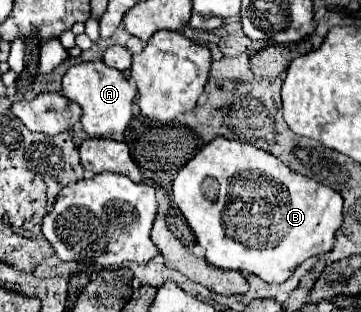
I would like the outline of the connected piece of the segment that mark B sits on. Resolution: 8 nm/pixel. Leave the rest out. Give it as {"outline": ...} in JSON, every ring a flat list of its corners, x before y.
{"outline":[[224,136,206,144,182,170,178,170,172,184,172,198,194,230,196,242,206,248,206,260,212,266,246,270,274,284,288,280,310,256,330,252,336,230,342,226,342,198,336,190,292,172,276,156,252,144,226,140]]}

